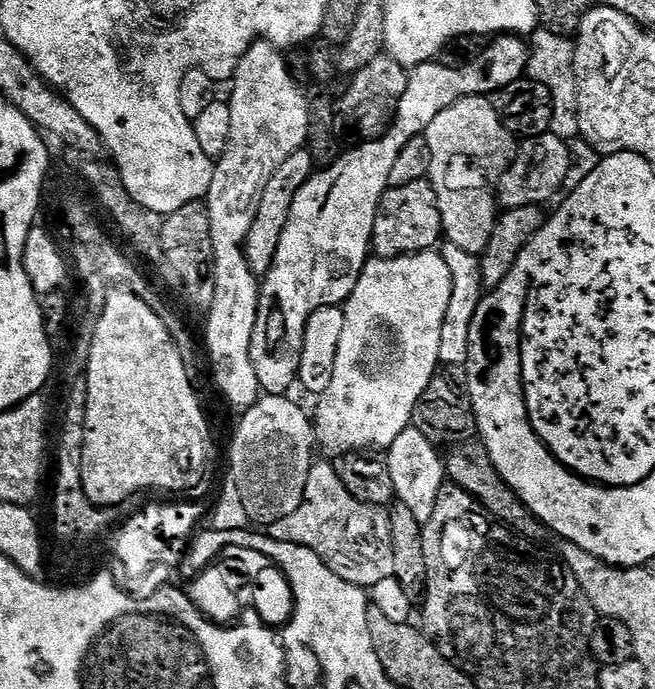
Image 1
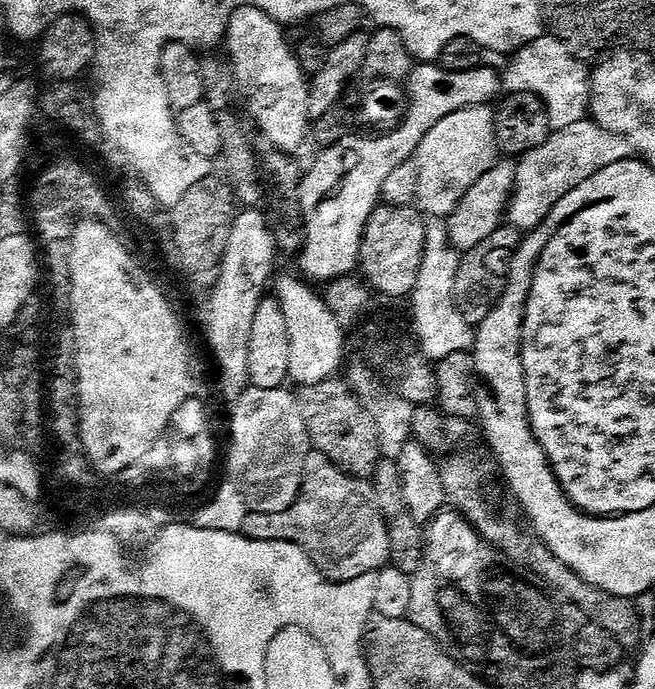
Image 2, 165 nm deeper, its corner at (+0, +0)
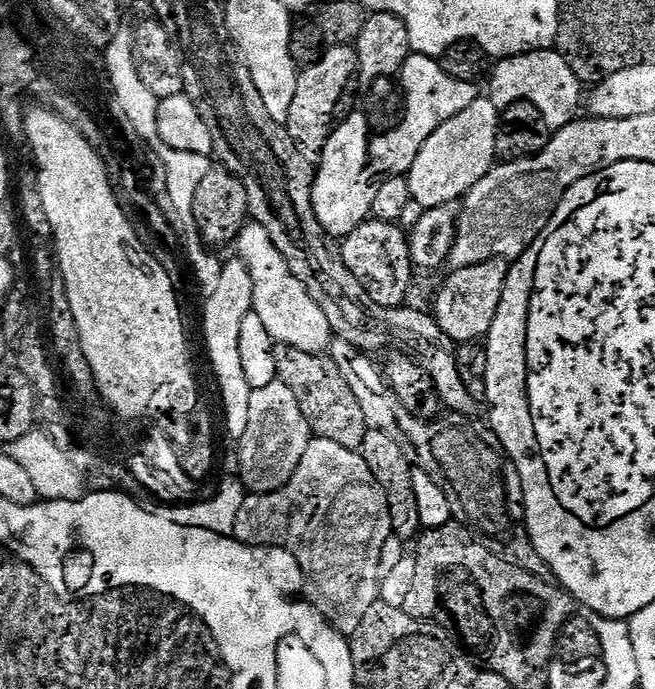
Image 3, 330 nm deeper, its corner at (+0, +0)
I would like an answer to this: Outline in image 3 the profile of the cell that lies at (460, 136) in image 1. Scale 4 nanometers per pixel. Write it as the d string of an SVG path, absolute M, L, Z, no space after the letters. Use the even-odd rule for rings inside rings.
M478 98L470 102L470 106L462 110L462 114L454 114L454 118L438 126L438 130L434 130L434 134L426 138L422 150L418 150L418 158L414 158L414 166L406 173L412 198L427 210L455 205L457 201L467 196L469 190L497 163L496 135L500 129L500 114L501 109L496 108L490 98Z

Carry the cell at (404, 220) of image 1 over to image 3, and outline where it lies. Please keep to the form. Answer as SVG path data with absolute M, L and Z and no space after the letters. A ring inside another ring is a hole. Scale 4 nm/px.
M371 218L360 224L350 235L343 237L338 255L344 264L358 278L362 290L383 308L398 308L405 303L408 287L412 284L414 265L408 250L405 229L399 223L387 224Z

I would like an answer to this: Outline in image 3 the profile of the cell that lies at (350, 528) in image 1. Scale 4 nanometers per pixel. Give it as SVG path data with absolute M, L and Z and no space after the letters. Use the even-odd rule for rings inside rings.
M314 438L308 443L306 454L302 454L298 468L278 490L245 495L242 510L238 510L238 518L234 518L234 530L231 533L237 542L248 544L251 548L281 548L290 553L298 562L298 566L304 575L304 584L306 588L309 588L309 592L306 593L307 599L322 613L324 619L345 638L353 636L358 630L358 626L362 626L362 618L366 618L366 610L370 610L370 606L374 606L380 600L381 578L377 573L379 550L382 544L393 534L392 523L390 522L390 506L386 506L386 494L382 490L382 486L378 486L374 474L370 474L370 466L366 466L364 457L360 455L359 451L346 446L338 446L338 442L319 438Z

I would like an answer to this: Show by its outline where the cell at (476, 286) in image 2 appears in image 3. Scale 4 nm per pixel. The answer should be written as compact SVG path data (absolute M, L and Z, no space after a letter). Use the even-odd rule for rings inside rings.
M491 259L476 267L453 269L436 296L432 315L439 328L453 343L473 343L487 337L501 302L502 290L508 277L509 261Z

